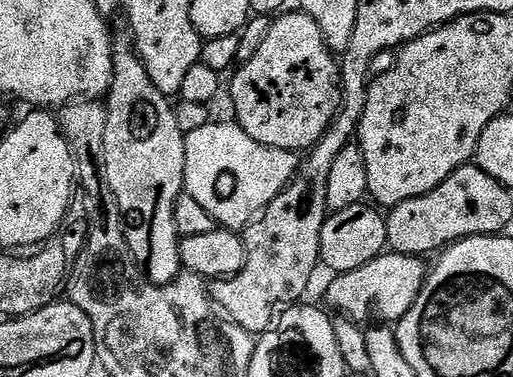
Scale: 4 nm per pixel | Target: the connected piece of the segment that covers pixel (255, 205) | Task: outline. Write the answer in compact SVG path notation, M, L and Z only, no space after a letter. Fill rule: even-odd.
M211 121L185 136L185 191L195 197L195 201L199 201L203 209L207 209L207 213L211 213L214 224L225 229L248 227L293 182L298 171L298 152L259 145L259 141L255 141L235 121Z

